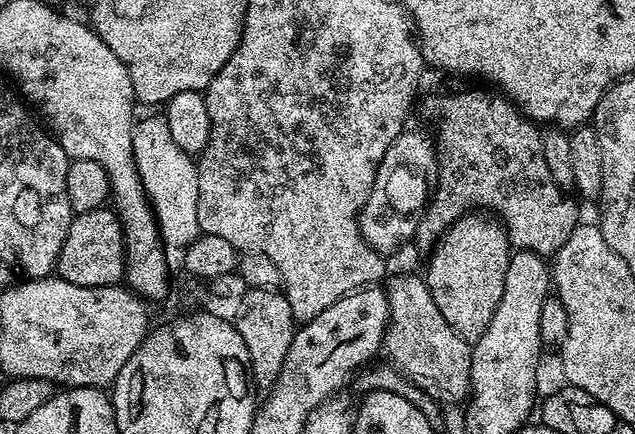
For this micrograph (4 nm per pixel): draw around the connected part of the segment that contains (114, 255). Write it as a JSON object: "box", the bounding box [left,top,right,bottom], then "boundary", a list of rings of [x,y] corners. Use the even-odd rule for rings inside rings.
{"box":[57,206,126,287],"boundary":[[[109,206],[97,207],[88,213],[74,215],[68,237],[60,249],[57,278],[85,287],[113,287],[123,282],[126,274],[126,246],[122,236],[122,222]]]}

